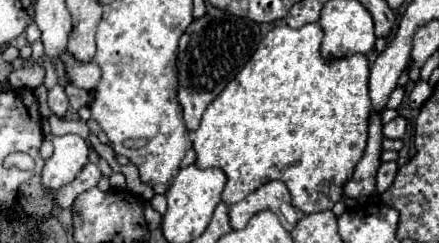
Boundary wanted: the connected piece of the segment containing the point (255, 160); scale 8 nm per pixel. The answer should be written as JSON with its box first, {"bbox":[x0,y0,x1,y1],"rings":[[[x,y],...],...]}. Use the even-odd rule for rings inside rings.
{"bbox":[193,22,371,214],"rings":[[[317,22],[313,24],[305,24],[301,28],[291,28],[291,26],[275,26],[273,30],[267,32],[267,36],[261,40],[261,46],[255,50],[255,54],[251,56],[251,60],[243,66],[243,70],[233,78],[233,82],[229,82],[225,86],[225,90],[207,106],[199,128],[193,132],[193,150],[197,154],[195,166],[197,168],[207,168],[207,166],[215,166],[221,168],[227,176],[227,184],[223,188],[221,200],[225,204],[235,204],[239,200],[243,200],[247,194],[255,192],[259,186],[271,182],[271,180],[281,180],[287,184],[291,198],[293,198],[293,206],[297,206],[299,210],[303,210],[305,214],[311,212],[323,212],[323,210],[331,210],[335,202],[339,202],[343,198],[343,184],[351,178],[357,162],[363,156],[365,144],[367,144],[367,124],[369,124],[369,114],[371,114],[371,98],[369,98],[369,88],[367,88],[367,78],[369,78],[369,62],[363,54],[353,54],[349,58],[339,58],[339,60],[325,60],[319,54],[319,46],[323,40],[323,30]]]}

